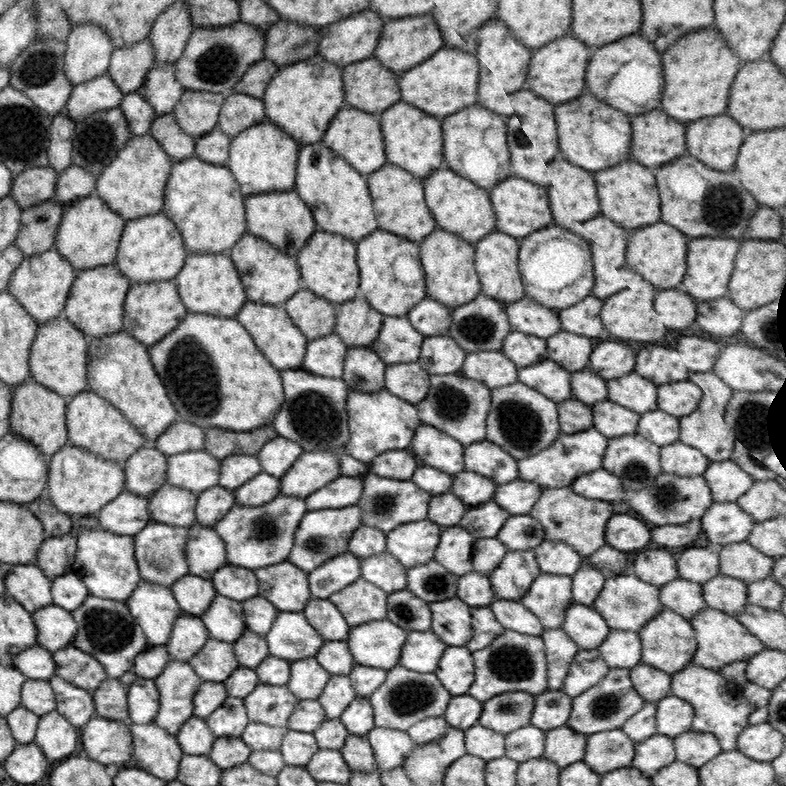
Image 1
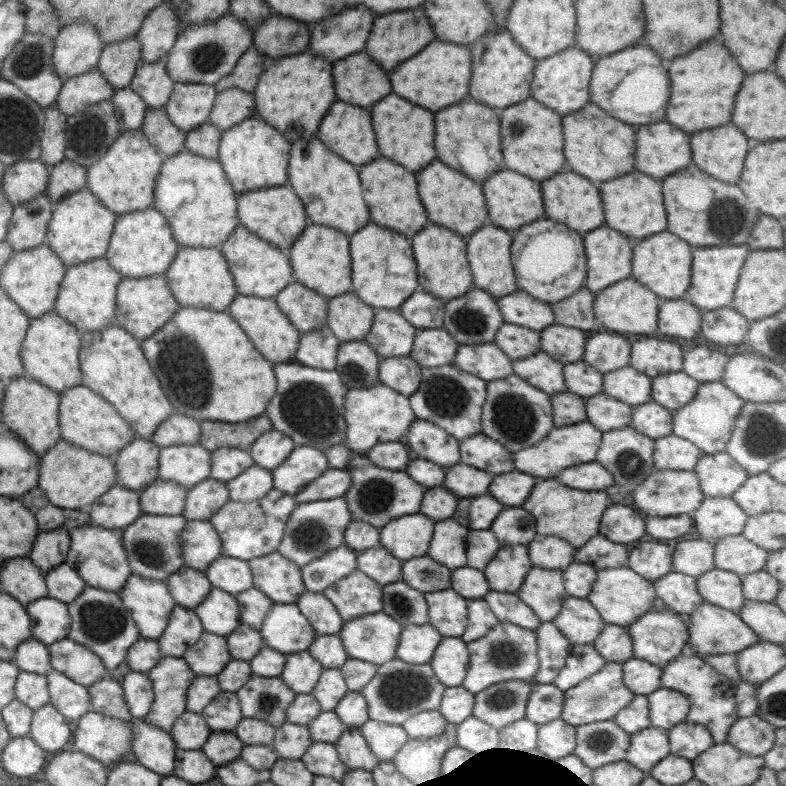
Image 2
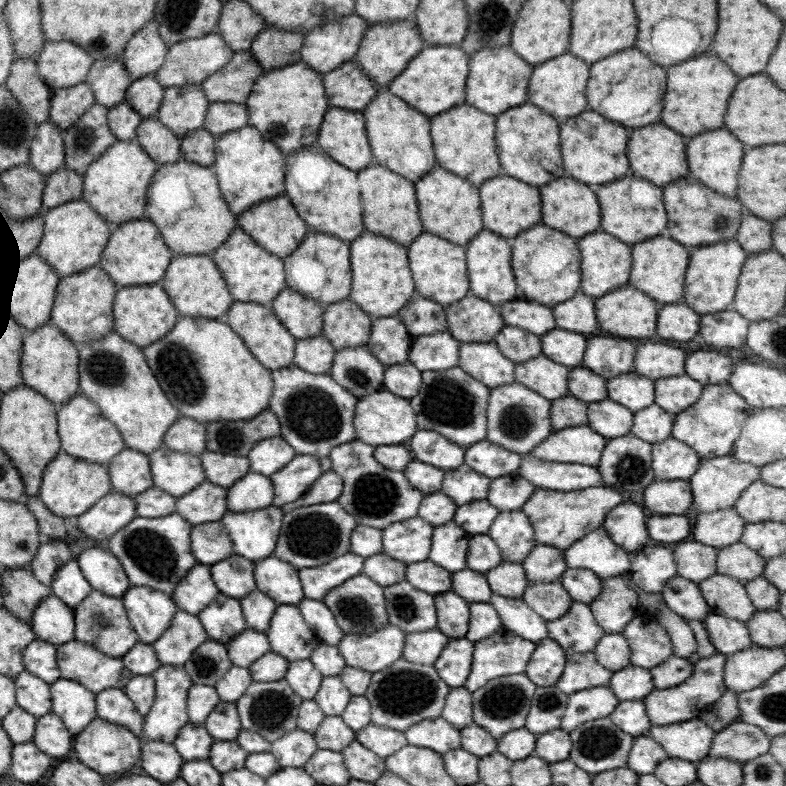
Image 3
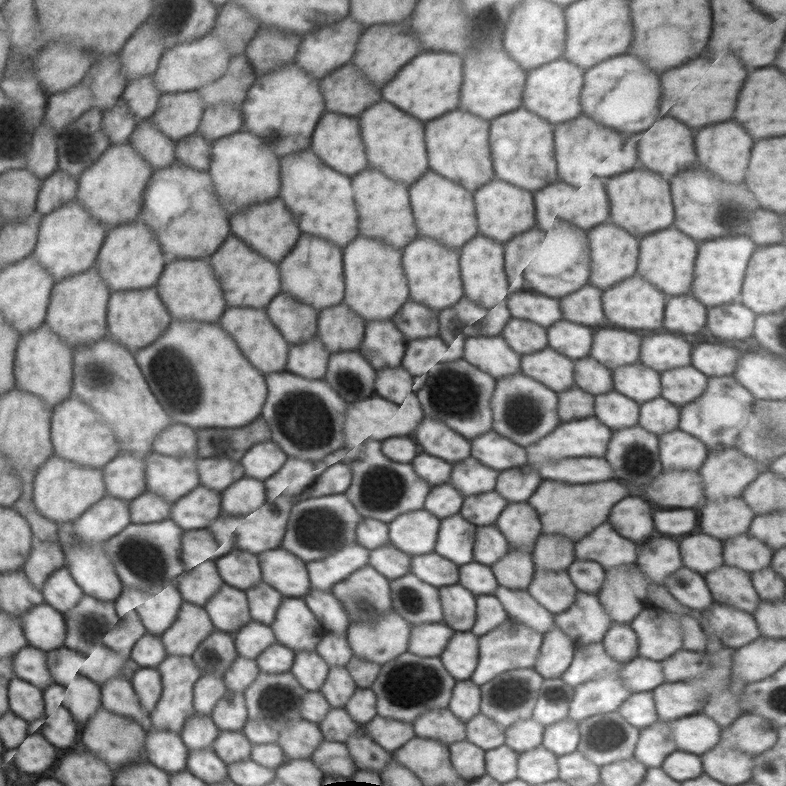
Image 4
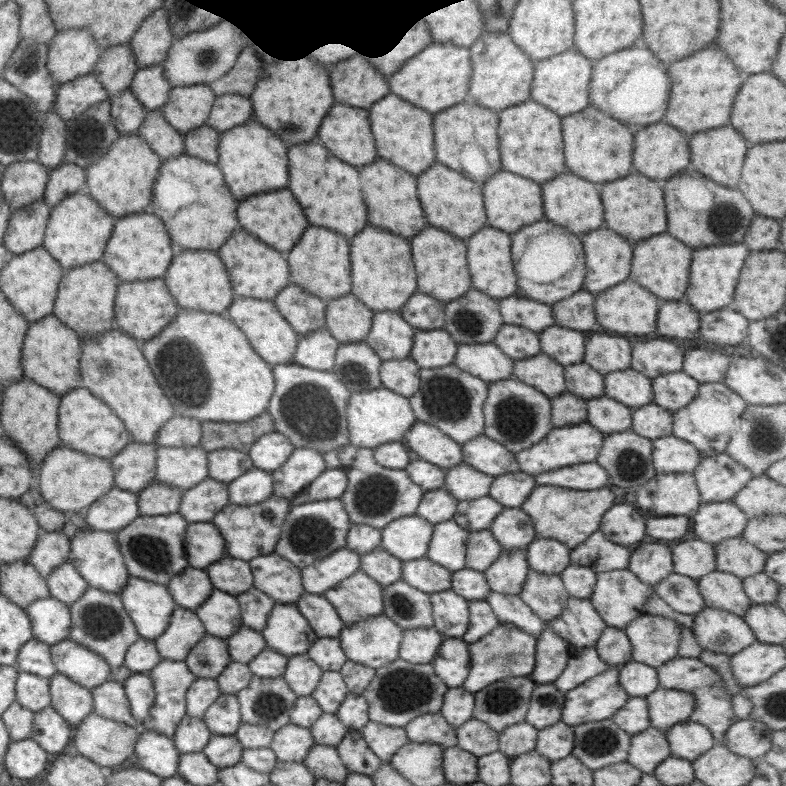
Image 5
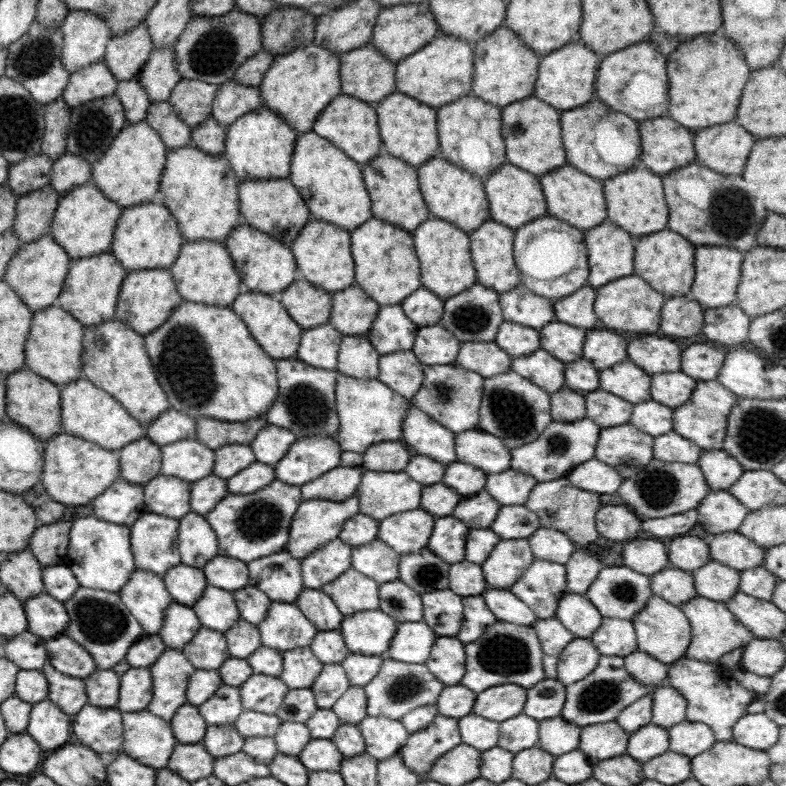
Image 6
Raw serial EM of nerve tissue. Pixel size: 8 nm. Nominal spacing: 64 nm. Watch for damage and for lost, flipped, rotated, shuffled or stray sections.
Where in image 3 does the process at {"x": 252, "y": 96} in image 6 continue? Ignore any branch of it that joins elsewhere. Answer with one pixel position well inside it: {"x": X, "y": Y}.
{"x": 222, "y": 118}

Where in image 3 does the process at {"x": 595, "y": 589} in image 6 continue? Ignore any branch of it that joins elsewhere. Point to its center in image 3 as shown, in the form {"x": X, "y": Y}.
{"x": 617, "y": 606}

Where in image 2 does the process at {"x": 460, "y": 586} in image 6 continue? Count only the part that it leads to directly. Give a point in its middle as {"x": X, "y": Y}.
{"x": 472, "y": 585}

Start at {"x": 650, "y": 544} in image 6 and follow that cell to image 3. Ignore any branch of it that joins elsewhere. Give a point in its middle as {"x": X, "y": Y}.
{"x": 650, "y": 571}

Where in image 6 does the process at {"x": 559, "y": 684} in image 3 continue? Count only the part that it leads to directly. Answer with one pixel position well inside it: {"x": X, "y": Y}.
{"x": 579, "y": 659}

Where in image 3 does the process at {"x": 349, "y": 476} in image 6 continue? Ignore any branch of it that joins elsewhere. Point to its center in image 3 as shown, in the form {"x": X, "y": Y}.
{"x": 325, "y": 490}

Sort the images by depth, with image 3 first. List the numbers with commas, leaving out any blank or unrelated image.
3, 4, 5, 2, 1, 6

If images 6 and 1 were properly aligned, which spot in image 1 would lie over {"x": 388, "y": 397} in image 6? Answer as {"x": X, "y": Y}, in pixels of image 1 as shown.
{"x": 395, "y": 406}

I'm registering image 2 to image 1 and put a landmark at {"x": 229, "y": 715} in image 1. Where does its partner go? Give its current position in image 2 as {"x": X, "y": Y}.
{"x": 222, "y": 706}

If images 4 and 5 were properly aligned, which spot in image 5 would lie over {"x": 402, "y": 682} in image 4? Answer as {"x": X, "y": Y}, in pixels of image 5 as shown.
{"x": 395, "y": 689}

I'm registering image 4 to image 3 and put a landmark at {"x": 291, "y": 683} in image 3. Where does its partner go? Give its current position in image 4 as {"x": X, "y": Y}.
{"x": 298, "y": 676}

